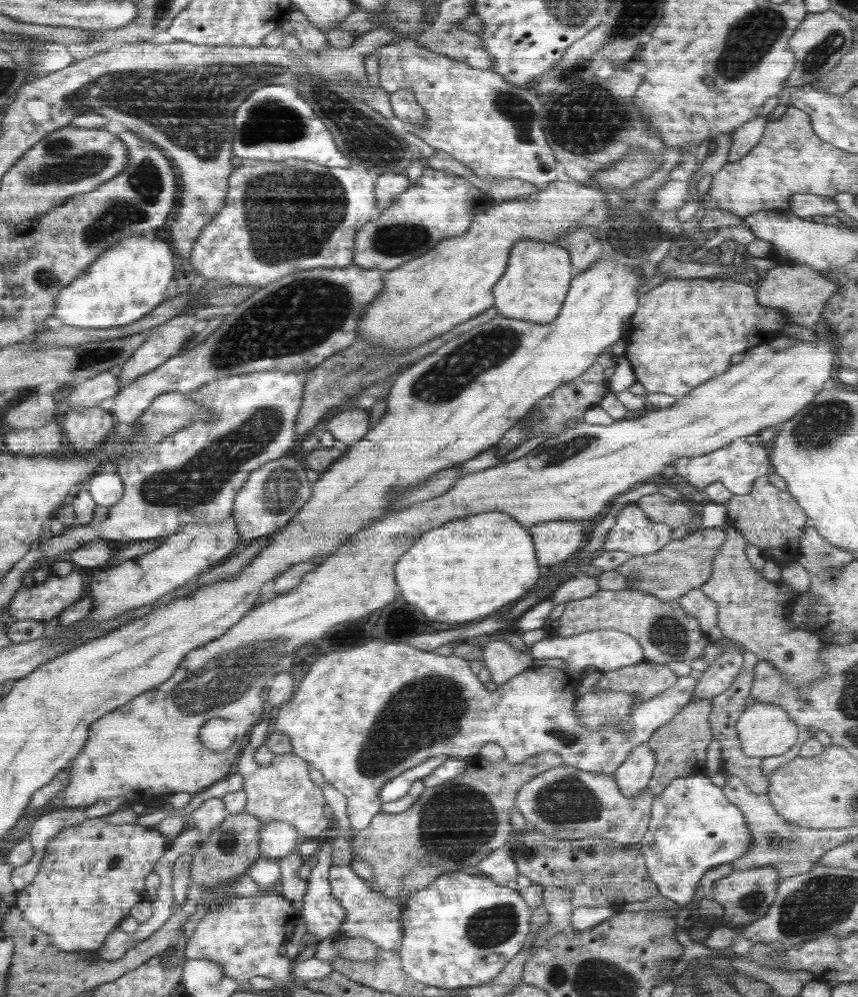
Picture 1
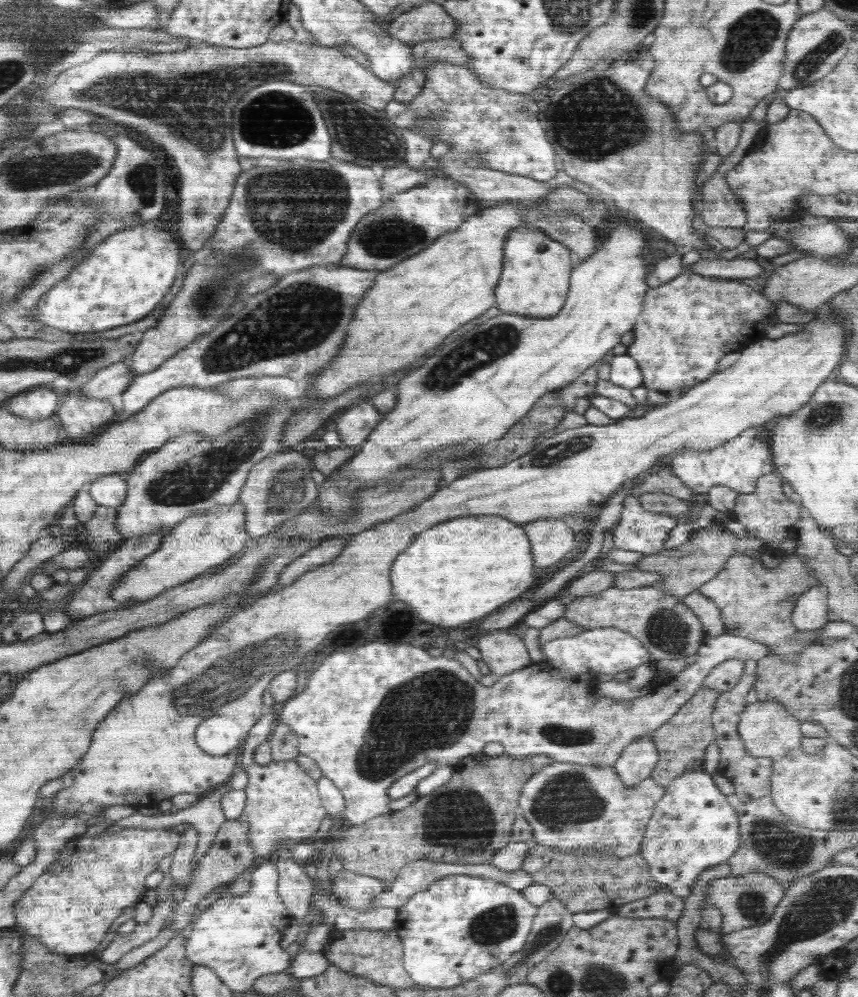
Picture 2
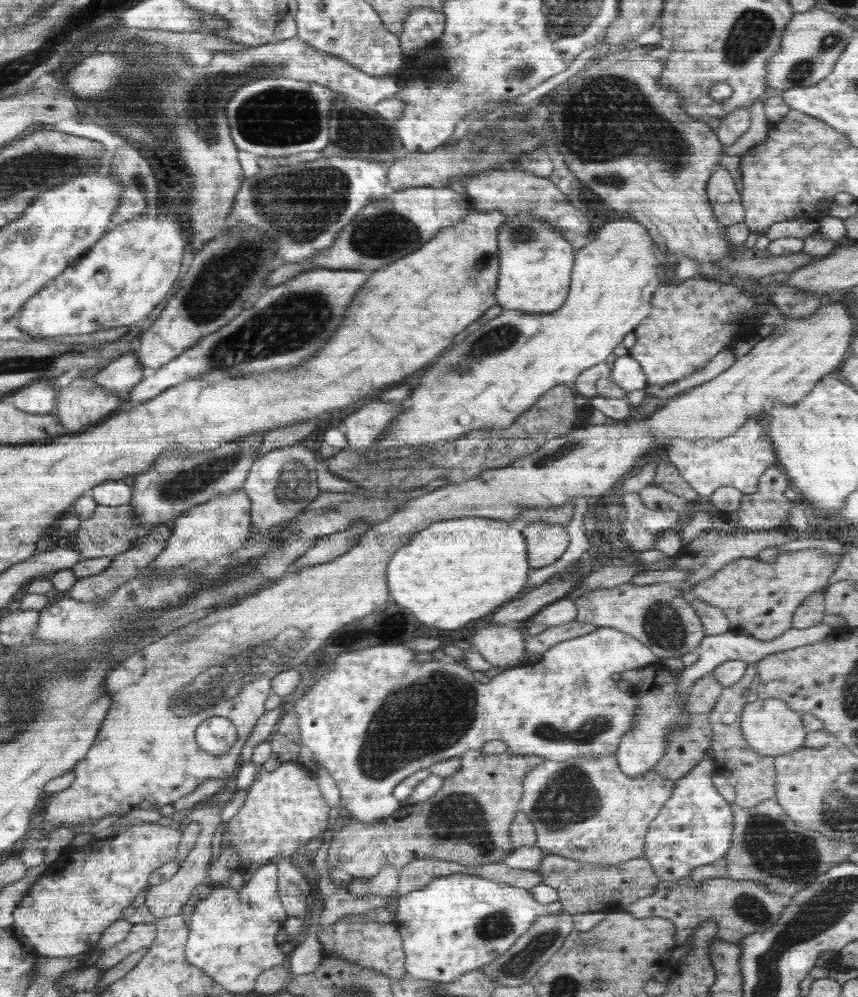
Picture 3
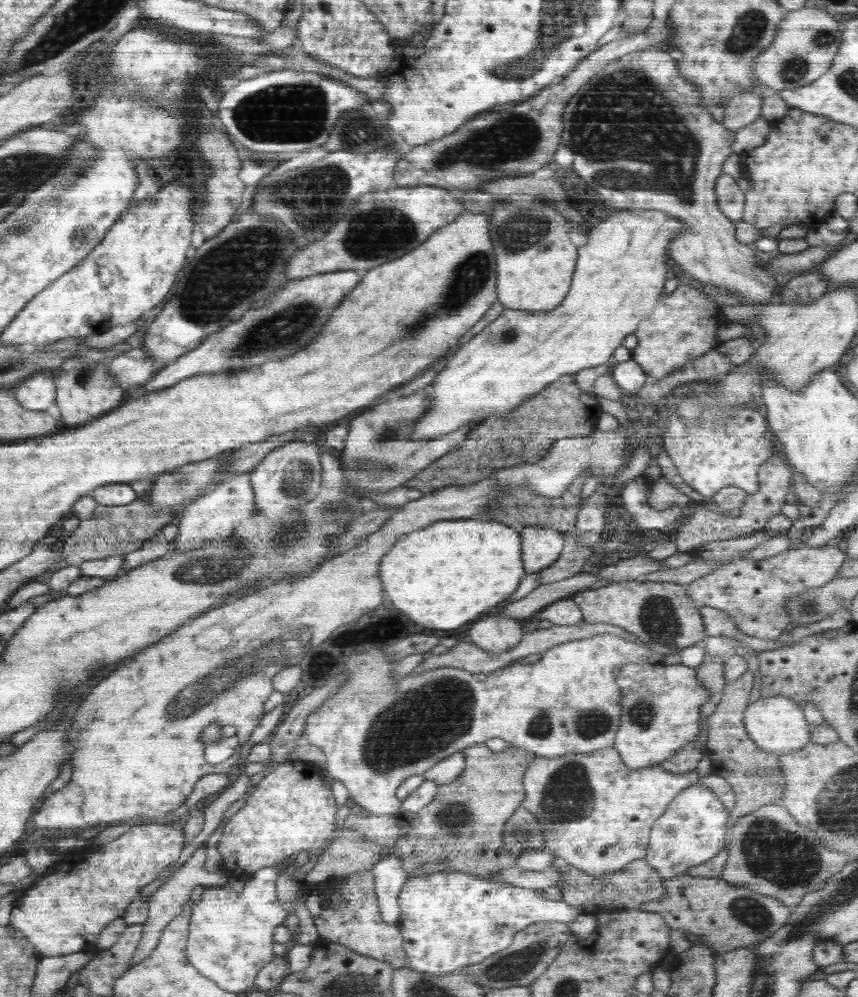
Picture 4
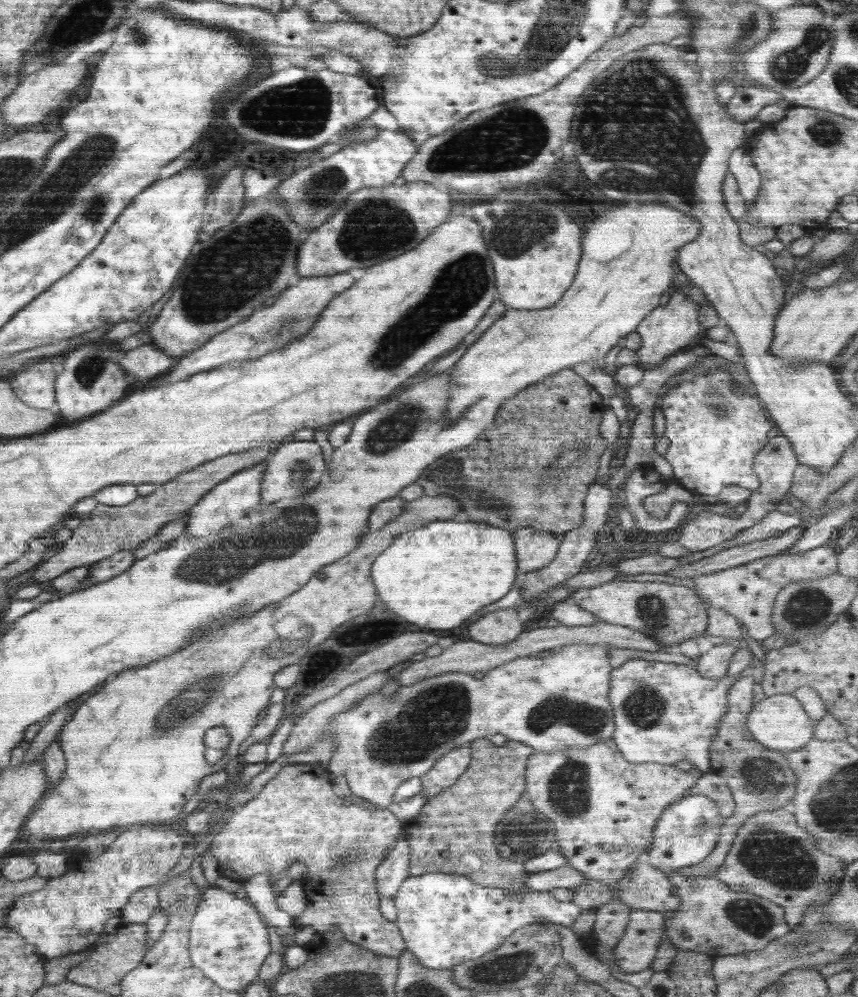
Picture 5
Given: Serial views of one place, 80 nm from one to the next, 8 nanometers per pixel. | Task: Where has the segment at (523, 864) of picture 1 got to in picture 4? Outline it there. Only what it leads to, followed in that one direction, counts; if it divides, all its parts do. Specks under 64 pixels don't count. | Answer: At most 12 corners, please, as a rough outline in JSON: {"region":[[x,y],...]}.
{"region":[[559,859],[561,898],[582,915],[665,895],[644,859],[600,877]]}

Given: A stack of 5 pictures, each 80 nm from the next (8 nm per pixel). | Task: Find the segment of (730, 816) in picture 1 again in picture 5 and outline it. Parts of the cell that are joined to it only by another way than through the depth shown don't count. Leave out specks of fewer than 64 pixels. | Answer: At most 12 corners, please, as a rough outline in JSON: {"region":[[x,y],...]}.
{"region":[[683,795],[658,817],[646,861],[668,876],[715,849],[719,804]]}

